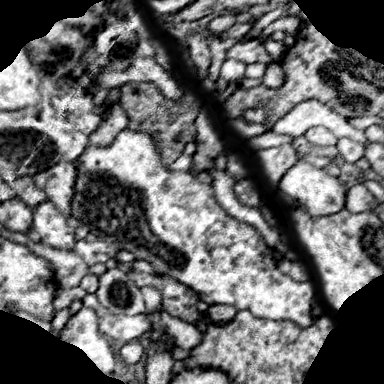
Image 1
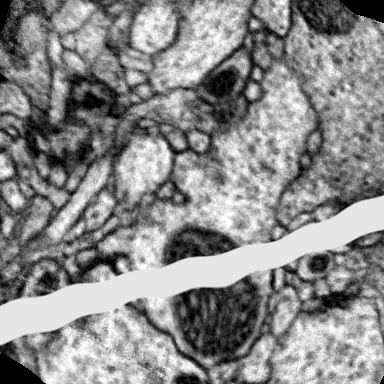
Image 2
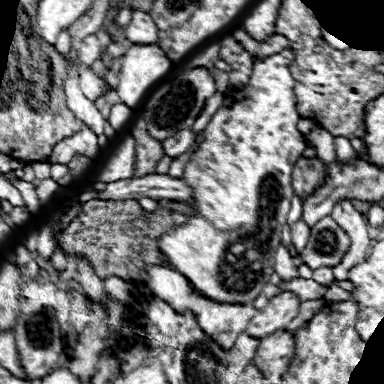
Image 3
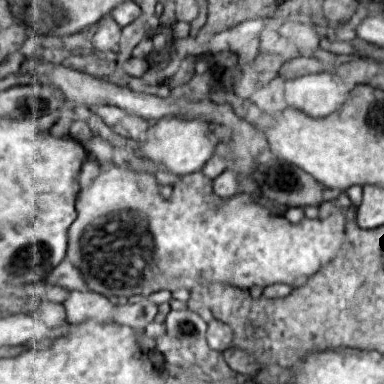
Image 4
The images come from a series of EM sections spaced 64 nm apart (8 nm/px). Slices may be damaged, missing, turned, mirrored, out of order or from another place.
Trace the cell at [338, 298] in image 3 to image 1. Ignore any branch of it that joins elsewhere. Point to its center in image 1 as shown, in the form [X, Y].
[65, 296]

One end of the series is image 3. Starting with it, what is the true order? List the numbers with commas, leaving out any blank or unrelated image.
3, 1, 4, 2

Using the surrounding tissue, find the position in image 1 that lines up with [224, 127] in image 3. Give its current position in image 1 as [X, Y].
[240, 244]

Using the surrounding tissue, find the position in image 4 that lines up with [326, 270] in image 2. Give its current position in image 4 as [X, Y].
[184, 337]

